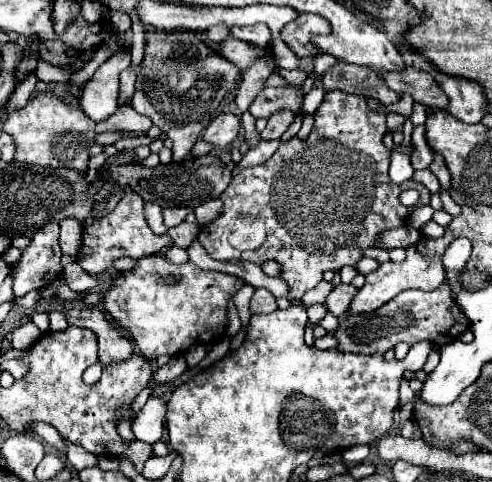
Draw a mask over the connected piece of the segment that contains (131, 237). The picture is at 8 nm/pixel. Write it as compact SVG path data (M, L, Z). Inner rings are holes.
M126 186L120 202L116 204L116 208L112 212L108 212L106 216L102 216L102 218L94 218L92 224L84 228L78 262L88 274L104 272L106 268L110 268L112 260L116 260L116 258L130 256L130 258L138 260L142 256L156 254L162 248L170 248L174 244L170 236L166 234L156 236L150 230L150 226L146 224L146 218L144 218L144 204L146 204L144 198L138 196L130 186Z

